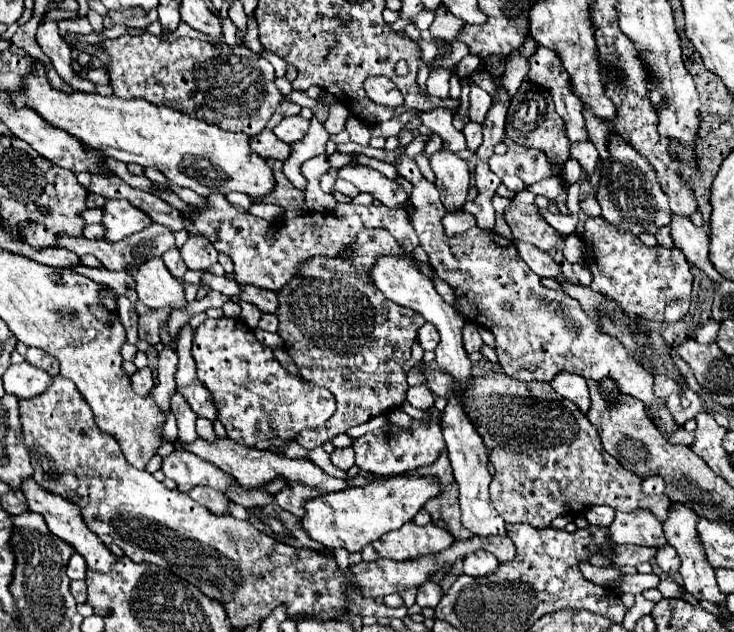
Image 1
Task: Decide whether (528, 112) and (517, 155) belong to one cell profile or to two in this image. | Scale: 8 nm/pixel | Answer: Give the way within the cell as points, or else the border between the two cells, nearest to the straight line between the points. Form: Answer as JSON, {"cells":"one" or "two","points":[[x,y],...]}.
{"cells":"two","points":[[506,136],[519,143],[519,145],[543,150],[544,154],[548,155],[548,158],[556,162],[553,169],[559,173]]}

